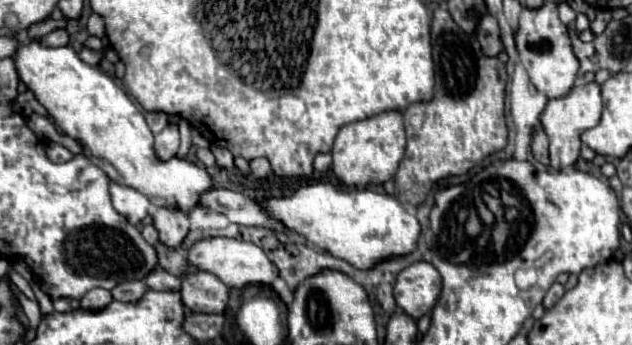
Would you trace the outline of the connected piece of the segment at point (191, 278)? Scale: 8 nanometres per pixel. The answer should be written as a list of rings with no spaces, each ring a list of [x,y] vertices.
[[[195,272],[183,278],[181,296],[187,308],[201,314],[223,314],[229,300],[229,288],[209,272]]]

